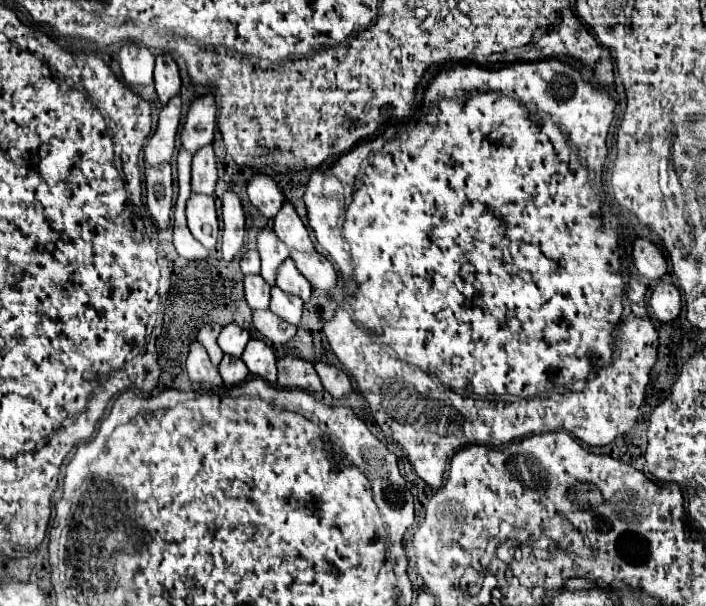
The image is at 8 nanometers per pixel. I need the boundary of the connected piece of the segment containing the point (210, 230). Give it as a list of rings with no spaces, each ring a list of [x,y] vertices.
[[[192,193],[186,205],[186,217],[190,233],[208,249],[212,251],[218,241],[218,217],[214,209],[214,197],[204,197]]]

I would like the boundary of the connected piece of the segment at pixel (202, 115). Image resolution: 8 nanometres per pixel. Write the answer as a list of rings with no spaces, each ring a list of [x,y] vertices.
[[[212,97],[196,99],[188,111],[186,123],[182,127],[182,147],[188,153],[200,151],[204,145],[210,145],[216,131],[216,103]]]

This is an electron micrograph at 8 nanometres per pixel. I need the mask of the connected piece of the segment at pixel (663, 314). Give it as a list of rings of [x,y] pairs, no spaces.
[[[658,281],[650,297],[650,313],[654,315],[654,319],[658,323],[670,323],[680,315],[680,309],[680,291],[668,281]]]

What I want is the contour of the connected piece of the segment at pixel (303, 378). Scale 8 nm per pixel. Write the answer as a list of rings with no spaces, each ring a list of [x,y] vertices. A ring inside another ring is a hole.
[[[286,355],[278,361],[278,385],[284,389],[300,387],[308,393],[324,393],[324,387],[314,365],[292,355]]]

